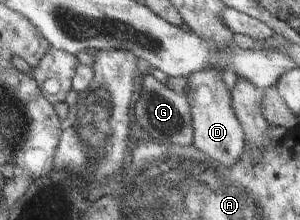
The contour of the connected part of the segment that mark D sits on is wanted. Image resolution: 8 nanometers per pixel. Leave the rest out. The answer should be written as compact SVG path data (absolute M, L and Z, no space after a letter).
M213 65L209 69L197 71L189 75L189 91L185 97L191 103L191 113L193 114L194 140L193 143L205 153L214 163L221 163L223 167L231 167L241 153L245 151L246 135L241 125L241 121L235 113L232 103L232 91L227 89L223 80L221 67L215 69Z

